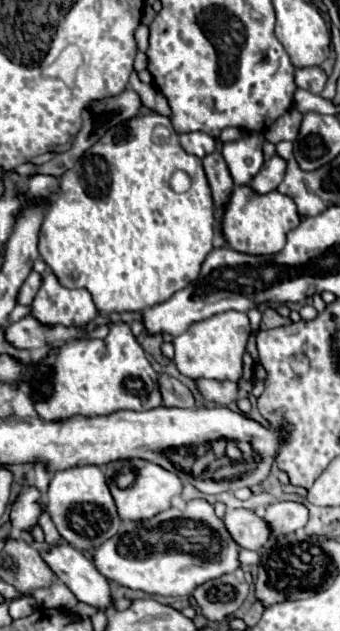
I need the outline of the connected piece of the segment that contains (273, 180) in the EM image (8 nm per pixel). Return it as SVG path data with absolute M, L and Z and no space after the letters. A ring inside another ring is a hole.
M274 155L262 165L260 173L252 179L250 185L258 193L270 193L282 183L284 173L286 173L286 159L282 159L280 155Z

